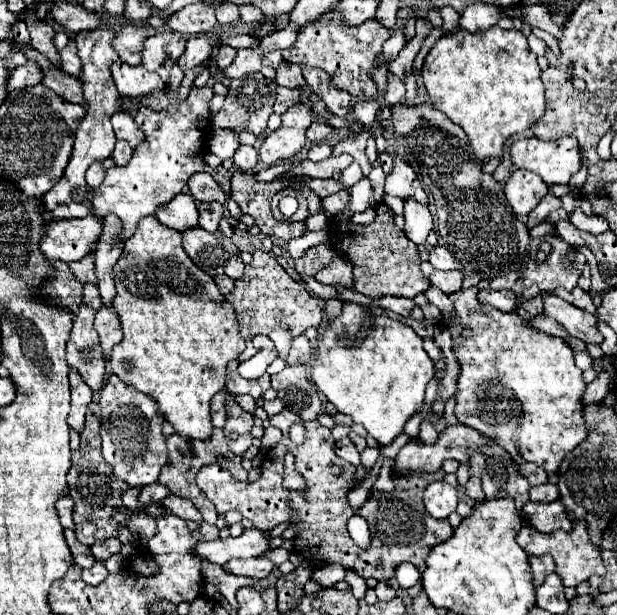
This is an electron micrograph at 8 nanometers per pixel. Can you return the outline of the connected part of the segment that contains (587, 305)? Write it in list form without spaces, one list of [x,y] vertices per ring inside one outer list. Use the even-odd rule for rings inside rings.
[[[574,288],[572,292],[566,292],[566,290],[556,290],[554,294],[556,294],[556,296],[560,296],[560,298],[564,298],[566,302],[570,302],[570,304],[578,306],[580,310],[586,310],[586,312],[590,312],[590,314],[596,314],[596,306],[592,304],[590,294],[588,294],[586,290],[582,290],[582,288]]]

